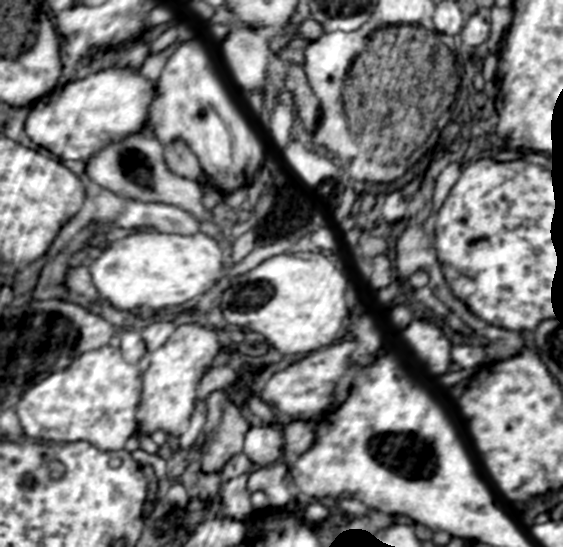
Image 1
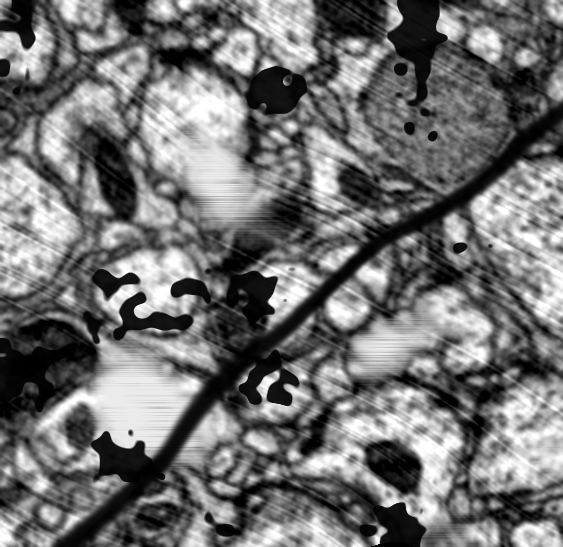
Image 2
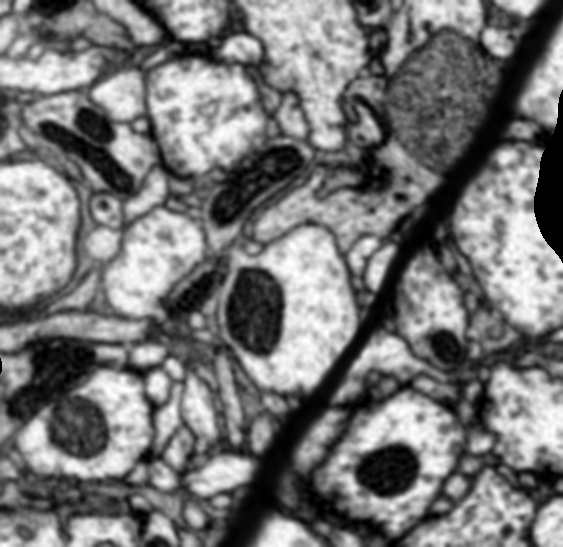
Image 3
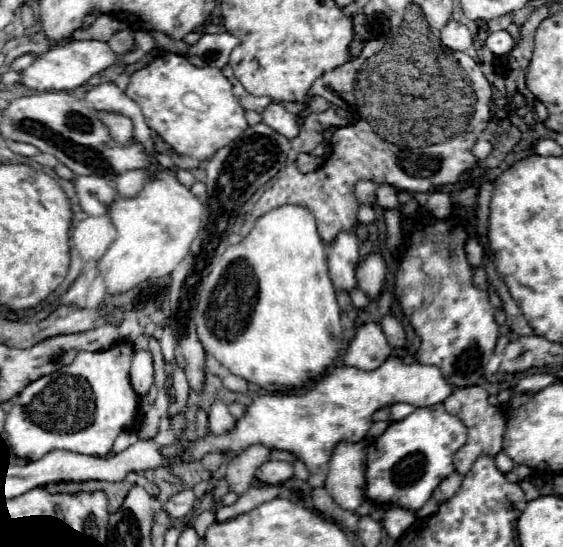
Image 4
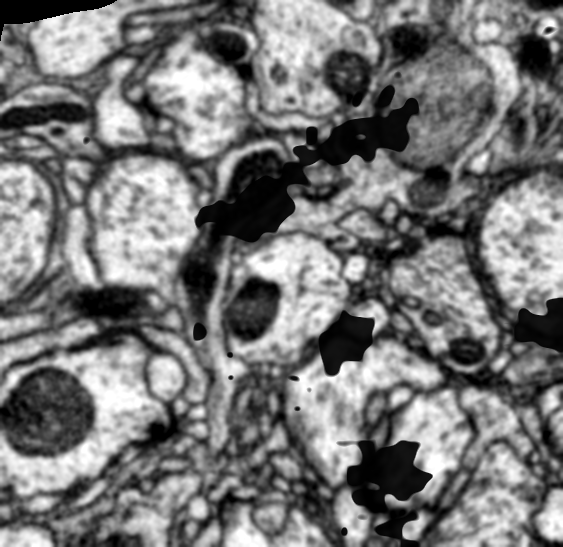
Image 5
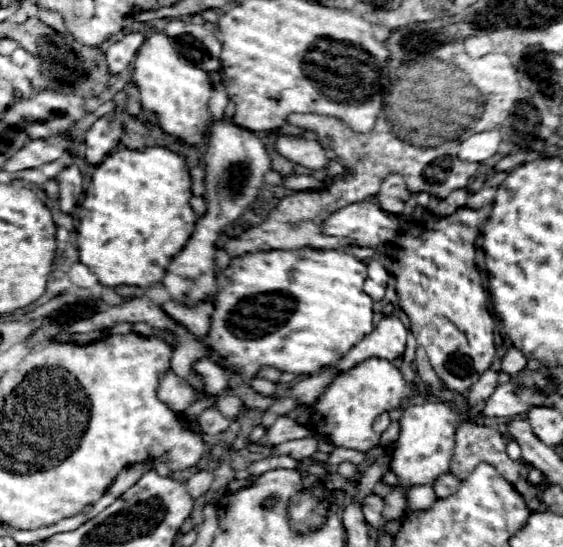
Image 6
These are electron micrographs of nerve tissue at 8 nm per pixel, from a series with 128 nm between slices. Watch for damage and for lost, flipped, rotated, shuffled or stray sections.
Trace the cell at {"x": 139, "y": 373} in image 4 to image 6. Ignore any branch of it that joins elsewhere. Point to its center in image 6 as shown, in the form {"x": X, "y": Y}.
{"x": 175, "y": 392}

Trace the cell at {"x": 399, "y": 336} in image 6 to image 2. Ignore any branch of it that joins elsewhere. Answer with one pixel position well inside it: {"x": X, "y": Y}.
{"x": 347, "y": 305}

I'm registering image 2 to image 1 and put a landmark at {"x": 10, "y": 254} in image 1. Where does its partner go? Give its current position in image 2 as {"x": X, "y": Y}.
{"x": 14, "y": 278}

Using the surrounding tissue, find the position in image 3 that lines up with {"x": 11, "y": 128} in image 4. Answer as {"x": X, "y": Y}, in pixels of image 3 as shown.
{"x": 23, "y": 125}

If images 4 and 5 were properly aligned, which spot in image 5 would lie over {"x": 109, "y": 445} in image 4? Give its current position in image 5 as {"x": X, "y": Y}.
{"x": 110, "y": 450}

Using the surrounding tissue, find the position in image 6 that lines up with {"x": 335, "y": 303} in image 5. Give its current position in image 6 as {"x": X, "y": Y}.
{"x": 356, "y": 317}

